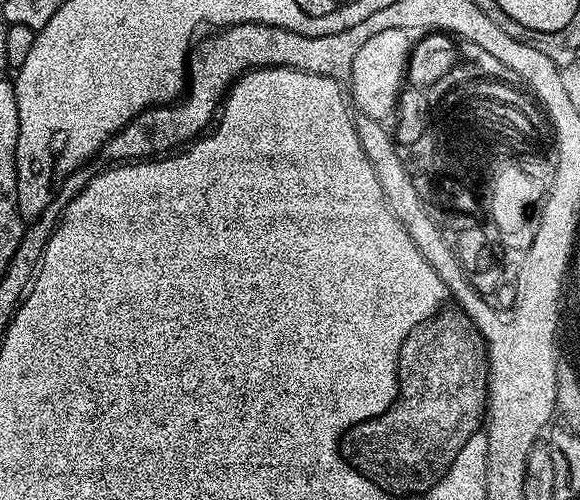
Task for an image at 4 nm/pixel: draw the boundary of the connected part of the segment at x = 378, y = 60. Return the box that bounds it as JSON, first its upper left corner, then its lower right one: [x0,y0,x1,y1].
[349,28,411,122]

